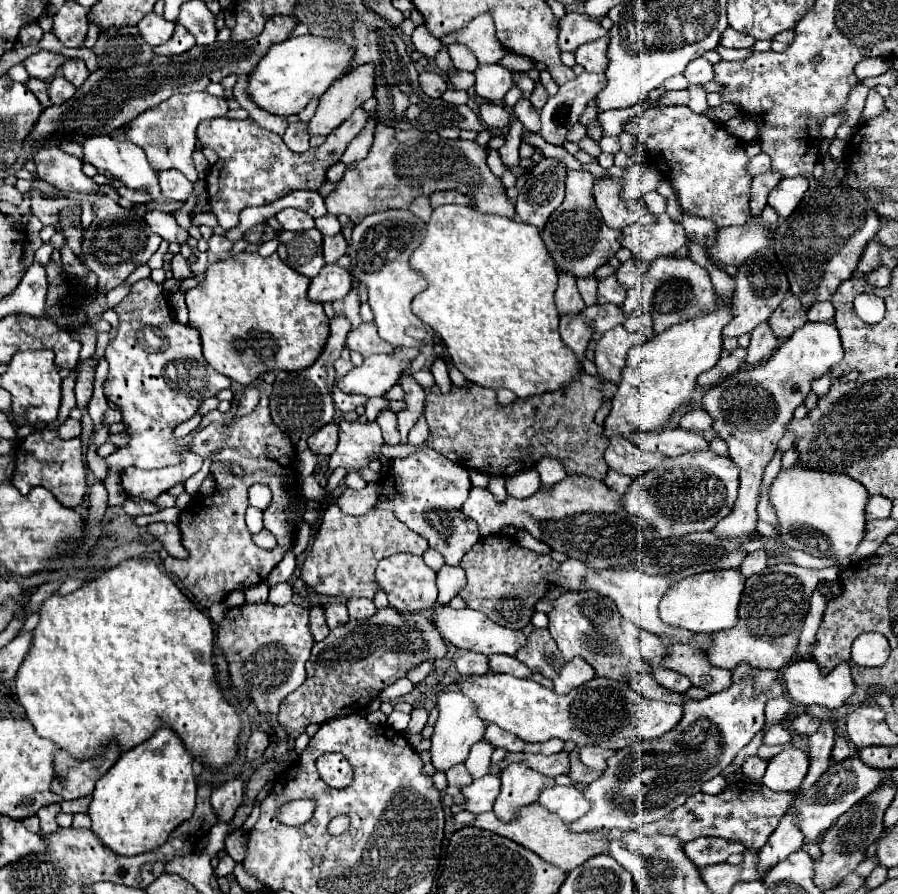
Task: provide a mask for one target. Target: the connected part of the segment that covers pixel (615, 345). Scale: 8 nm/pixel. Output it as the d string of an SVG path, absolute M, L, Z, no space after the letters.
M615 326L609 332L605 332L595 346L595 366L599 370L599 376L619 384L629 348L643 342L643 334L631 334L623 326Z

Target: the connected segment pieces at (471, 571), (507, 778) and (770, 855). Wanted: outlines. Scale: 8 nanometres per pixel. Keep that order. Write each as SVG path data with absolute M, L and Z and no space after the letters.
M487 536L481 538L461 560L461 568L467 572L467 586L459 592L467 608L485 612L493 622L509 628L527 628L533 616L535 602L549 590L541 588L541 572L557 568L557 562L549 554L537 554L521 548L513 538Z
M509 764L501 774L501 794L495 800L493 810L501 820L511 820L517 808L537 802L541 790L555 786L555 780L531 770L525 764Z
M783 816L777 830L769 836L767 844L759 850L757 868L759 868L761 876L765 876L775 864L785 860L791 852L795 852L801 846L803 846L801 832L797 832L797 828L793 828L793 820L789 820L789 816Z

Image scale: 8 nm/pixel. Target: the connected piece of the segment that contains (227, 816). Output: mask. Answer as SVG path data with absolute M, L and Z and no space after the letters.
M233 776L231 780L213 786L211 804L213 804L219 820L231 820L233 818L235 810L241 806L243 790L245 790L245 782L239 776Z

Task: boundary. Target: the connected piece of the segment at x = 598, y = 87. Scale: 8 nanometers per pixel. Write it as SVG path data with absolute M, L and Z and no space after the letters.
M583 72L575 80L563 84L555 96L541 108L541 130L545 142L561 146L569 128L579 120L587 102L595 100L605 88L605 72Z

